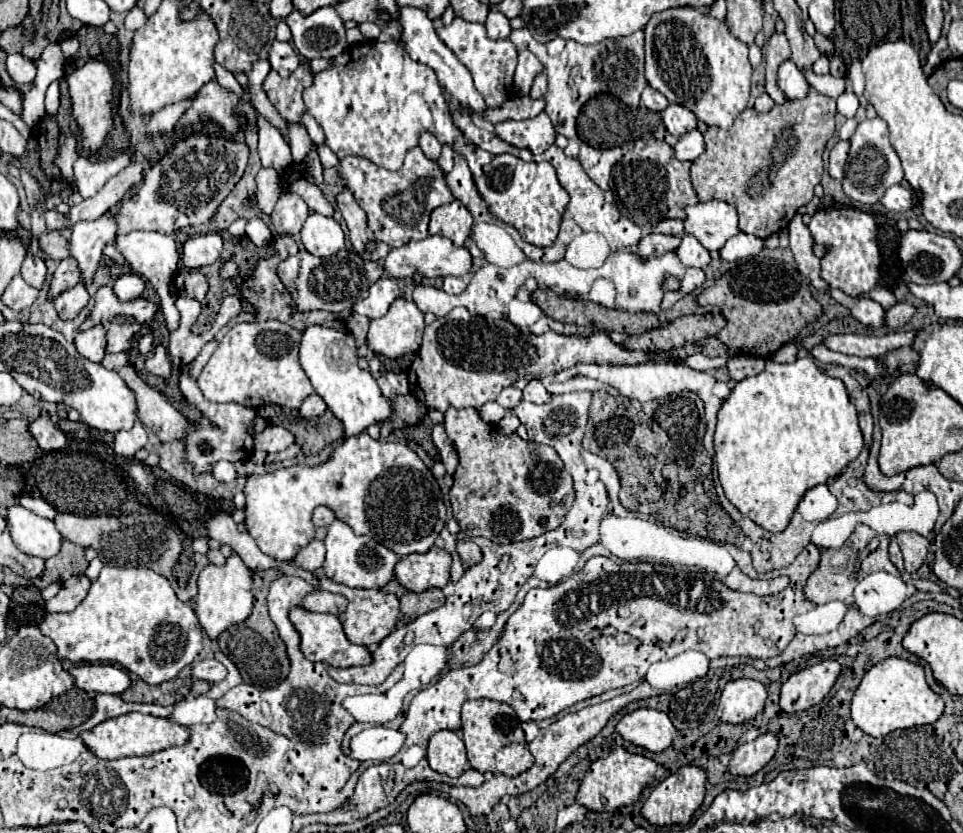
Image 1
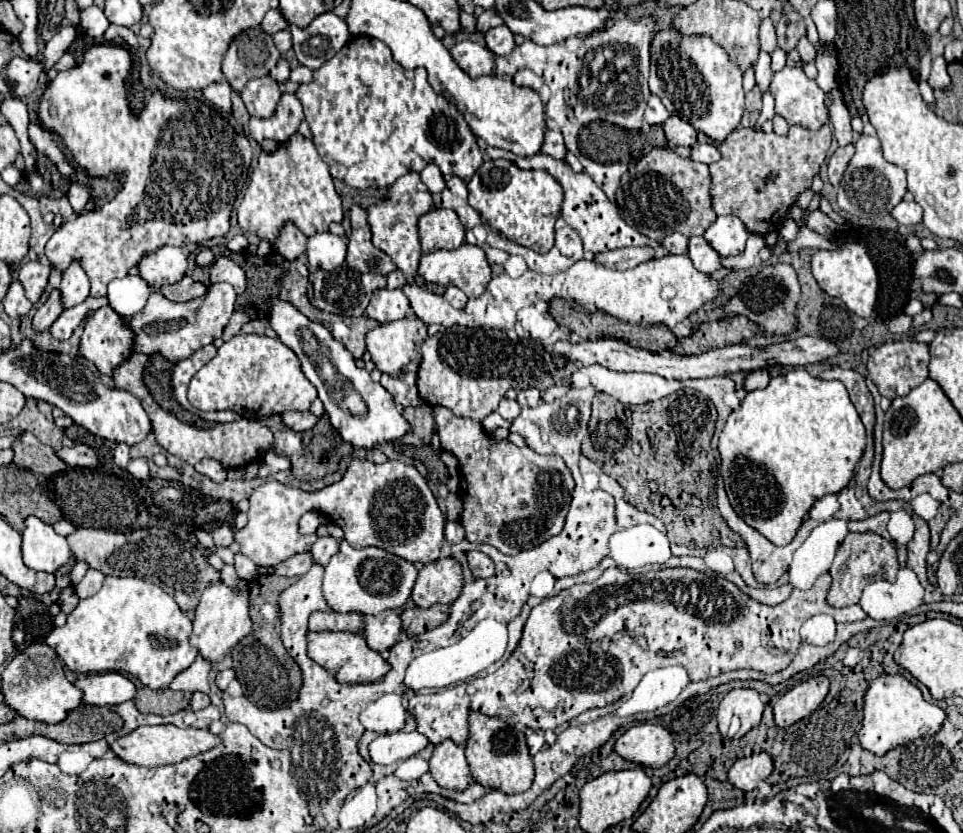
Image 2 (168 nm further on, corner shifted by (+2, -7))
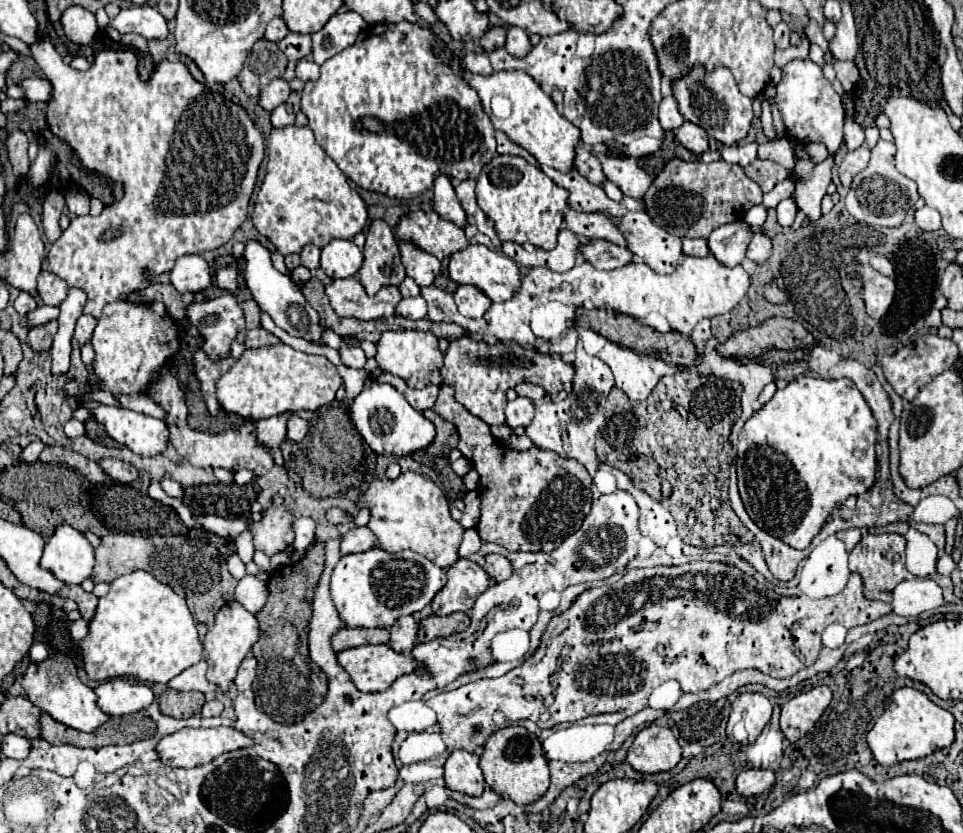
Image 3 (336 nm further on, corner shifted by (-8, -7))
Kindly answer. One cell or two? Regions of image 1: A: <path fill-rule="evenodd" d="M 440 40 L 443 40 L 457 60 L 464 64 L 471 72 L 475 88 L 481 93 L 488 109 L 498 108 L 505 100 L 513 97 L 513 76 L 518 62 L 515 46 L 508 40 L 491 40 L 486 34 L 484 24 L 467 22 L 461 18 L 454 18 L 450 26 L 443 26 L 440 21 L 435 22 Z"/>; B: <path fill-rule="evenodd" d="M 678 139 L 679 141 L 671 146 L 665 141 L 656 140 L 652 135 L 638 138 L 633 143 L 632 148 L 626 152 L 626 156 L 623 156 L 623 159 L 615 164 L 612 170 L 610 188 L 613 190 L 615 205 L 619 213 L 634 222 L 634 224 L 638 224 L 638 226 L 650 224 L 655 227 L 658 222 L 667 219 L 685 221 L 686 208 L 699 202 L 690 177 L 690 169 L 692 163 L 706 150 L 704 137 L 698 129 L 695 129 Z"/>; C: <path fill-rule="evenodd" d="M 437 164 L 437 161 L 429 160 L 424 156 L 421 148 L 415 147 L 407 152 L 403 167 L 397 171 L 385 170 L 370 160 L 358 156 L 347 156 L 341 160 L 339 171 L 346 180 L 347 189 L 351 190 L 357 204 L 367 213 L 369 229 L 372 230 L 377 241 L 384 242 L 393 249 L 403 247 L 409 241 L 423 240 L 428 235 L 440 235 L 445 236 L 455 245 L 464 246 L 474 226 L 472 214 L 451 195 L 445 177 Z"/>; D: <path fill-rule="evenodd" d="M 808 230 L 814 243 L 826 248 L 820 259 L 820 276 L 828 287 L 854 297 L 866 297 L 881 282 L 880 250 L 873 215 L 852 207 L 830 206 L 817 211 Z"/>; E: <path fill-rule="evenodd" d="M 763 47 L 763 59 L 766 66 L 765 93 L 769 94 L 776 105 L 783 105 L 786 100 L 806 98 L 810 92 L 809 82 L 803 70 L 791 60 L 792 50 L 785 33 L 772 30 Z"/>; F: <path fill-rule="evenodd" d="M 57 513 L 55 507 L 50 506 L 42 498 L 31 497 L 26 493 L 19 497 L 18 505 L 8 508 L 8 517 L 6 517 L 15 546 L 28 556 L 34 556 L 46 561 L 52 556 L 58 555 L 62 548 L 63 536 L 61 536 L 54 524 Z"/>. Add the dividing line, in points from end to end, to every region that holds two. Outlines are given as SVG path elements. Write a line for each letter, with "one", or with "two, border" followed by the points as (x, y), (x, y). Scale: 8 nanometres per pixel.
A: one
B: two, border (672, 146), (674, 154), (679, 159), (692, 162)
C: two, border (454, 199), (439, 205), (429, 215), (428, 234)
D: one
E: two, border (790, 59), (786, 59), (777, 68), (776, 72), (776, 83), (787, 99)
F: two, border (18, 505), (20, 504), (38, 515), (53, 521)

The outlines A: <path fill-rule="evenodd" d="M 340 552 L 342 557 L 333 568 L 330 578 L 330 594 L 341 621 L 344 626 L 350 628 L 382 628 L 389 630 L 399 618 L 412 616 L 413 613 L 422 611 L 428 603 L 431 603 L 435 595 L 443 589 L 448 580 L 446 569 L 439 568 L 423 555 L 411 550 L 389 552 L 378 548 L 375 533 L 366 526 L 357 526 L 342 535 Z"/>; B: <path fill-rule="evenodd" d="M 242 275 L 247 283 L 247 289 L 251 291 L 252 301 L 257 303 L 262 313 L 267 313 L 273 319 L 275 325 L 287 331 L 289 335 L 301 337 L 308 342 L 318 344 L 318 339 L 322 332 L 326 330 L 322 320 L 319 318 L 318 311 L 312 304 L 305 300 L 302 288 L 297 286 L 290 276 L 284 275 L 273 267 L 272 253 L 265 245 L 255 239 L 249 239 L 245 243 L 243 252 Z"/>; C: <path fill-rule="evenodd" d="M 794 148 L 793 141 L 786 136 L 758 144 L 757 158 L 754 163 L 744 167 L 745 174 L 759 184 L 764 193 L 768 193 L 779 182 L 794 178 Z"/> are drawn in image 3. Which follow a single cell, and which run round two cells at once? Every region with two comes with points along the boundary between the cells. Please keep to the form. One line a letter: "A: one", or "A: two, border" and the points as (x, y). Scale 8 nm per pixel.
A: two, border (376, 547), (361, 552), (341, 555)
B: one
C: two, border (757, 158), (772, 160), (792, 170)

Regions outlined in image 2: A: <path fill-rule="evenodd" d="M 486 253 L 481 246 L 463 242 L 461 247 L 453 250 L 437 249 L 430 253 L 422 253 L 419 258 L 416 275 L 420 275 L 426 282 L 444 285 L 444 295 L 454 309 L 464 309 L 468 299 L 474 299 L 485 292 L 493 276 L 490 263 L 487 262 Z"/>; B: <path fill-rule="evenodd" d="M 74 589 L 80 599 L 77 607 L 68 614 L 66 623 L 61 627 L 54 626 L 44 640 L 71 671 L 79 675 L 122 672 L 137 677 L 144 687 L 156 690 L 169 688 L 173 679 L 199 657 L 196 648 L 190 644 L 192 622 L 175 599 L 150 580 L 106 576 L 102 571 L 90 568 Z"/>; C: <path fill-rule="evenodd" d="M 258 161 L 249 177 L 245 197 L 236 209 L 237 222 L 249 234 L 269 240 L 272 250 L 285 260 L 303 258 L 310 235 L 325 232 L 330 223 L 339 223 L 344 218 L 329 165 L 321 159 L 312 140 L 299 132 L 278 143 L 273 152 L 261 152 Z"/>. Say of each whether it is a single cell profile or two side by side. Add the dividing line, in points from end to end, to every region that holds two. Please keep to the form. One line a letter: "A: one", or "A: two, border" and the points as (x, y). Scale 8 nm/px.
A: two, border (446, 287), (449, 284), (454, 284), (468, 298)
B: two, border (105, 575), (100, 588), (96, 592), (80, 599)
C: two, border (307, 238), (291, 221), (286, 221), (271, 243)

